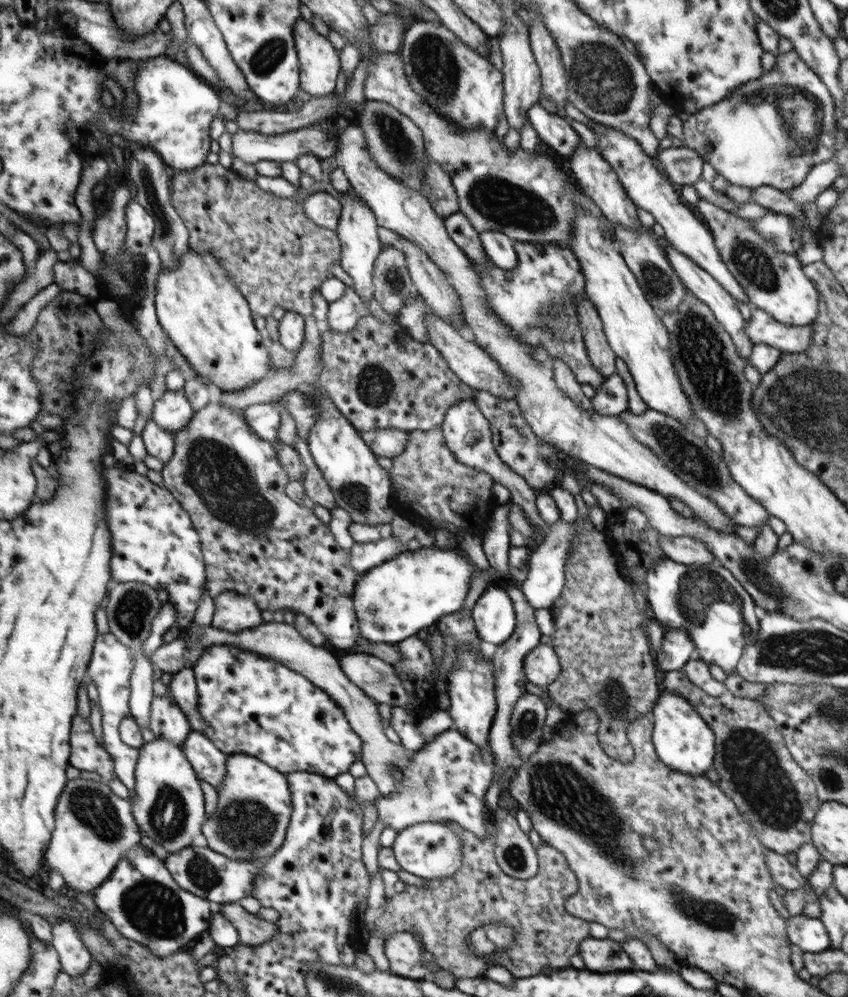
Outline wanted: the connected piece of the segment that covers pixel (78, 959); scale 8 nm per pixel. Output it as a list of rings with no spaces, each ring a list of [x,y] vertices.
[[[58,919],[58,923],[52,926],[51,945],[60,956],[62,972],[71,977],[77,977],[88,971],[93,957],[80,940],[76,926],[66,921],[66,919]]]

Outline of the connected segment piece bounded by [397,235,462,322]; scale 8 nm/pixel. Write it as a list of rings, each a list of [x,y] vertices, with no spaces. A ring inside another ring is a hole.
[[[398,235],[397,242],[397,246],[405,254],[409,275],[416,292],[424,298],[436,316],[443,320],[446,319],[446,322],[449,322],[452,317],[457,317],[459,312],[462,311],[461,302],[459,294],[451,285],[447,274],[417,244],[402,235]]]

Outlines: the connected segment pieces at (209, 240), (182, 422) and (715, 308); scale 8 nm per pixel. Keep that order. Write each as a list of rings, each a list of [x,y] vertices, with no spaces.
[[[206,164],[195,170],[176,170],[172,175],[172,203],[173,207],[184,219],[184,223],[189,229],[189,246],[199,253],[210,253],[218,257],[219,263],[225,268],[225,271],[231,276],[231,279],[238,284],[238,288],[249,301],[249,307],[254,316],[263,316],[268,318],[272,314],[275,306],[282,306],[286,311],[294,311],[303,317],[313,314],[313,294],[319,290],[321,284],[332,274],[332,266],[339,264],[341,255],[341,242],[337,237],[335,230],[328,230],[312,222],[304,212],[302,203],[293,198],[280,198],[275,194],[268,193],[260,189],[254,181],[243,181],[242,178],[232,169],[224,168],[220,164]]]
[[[166,390],[163,396],[159,396],[154,404],[151,420],[162,431],[174,436],[174,433],[184,429],[193,419],[194,408],[186,397],[184,390],[171,392]]]
[[[666,238],[662,240],[663,249],[667,255],[667,259],[674,269],[674,272],[680,277],[687,292],[692,293],[698,300],[704,302],[710,307],[710,310],[714,313],[716,320],[726,329],[726,332],[731,336],[738,354],[748,360],[751,355],[753,346],[755,345],[750,337],[746,334],[747,321],[742,317],[740,310],[737,307],[737,300],[732,298],[732,295],[711,275],[708,274],[703,268],[700,268],[693,260],[690,260],[688,256],[682,254],[679,250],[676,250],[671,242],[668,242]]]

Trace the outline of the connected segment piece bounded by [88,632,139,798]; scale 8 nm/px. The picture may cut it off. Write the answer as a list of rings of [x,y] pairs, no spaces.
[[[112,633],[98,634],[89,664],[89,680],[94,680],[98,690],[102,713],[103,739],[105,750],[113,757],[114,772],[129,789],[130,797],[135,798],[135,766],[139,757],[139,749],[122,742],[119,725],[123,719],[129,718],[129,698],[131,691],[130,677],[134,668],[134,658],[131,648],[124,646]]]

